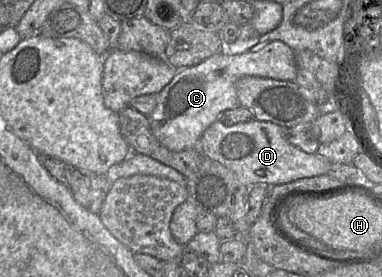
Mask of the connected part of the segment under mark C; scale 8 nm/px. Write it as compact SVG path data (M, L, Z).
M273 41L257 51L234 52L224 49L198 65L178 69L172 81L157 94L157 106L151 116L151 129L158 141L174 152L198 147L204 131L219 115L239 107L236 82L243 76L294 81L297 76L296 53L287 44Z

